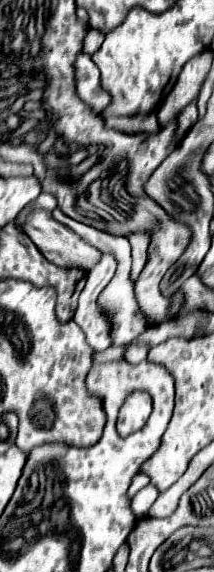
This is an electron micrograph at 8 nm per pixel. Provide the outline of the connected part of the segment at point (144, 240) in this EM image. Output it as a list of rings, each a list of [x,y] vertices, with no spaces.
[[[138,231],[138,233],[130,233],[126,239],[130,241],[130,247],[132,247],[132,277],[136,277],[138,271],[142,271],[146,265],[148,245],[152,235],[148,231]]]

